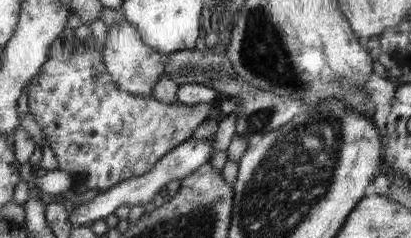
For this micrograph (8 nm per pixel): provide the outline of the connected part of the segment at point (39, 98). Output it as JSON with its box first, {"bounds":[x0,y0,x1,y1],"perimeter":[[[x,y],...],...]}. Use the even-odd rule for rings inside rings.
{"bounds":[28,29,215,191],"perimeter":[[[66,29],[52,45],[51,55],[43,69],[28,87],[28,107],[41,126],[52,149],[59,170],[75,173],[87,189],[107,191],[117,183],[148,174],[152,167],[172,149],[187,142],[200,125],[215,113],[214,103],[163,103],[151,96],[133,95],[121,89],[104,66],[104,53],[86,39],[76,37],[75,31]]]}

